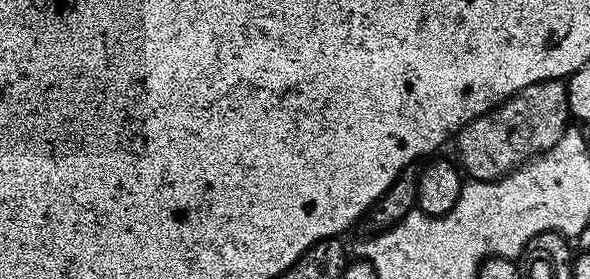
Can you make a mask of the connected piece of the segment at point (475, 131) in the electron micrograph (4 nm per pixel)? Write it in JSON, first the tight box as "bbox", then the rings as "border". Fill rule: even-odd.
{"bbox":[453,80,571,181],"border":[[[562,80],[533,83],[459,130],[453,141],[459,148],[458,164],[470,180],[497,181],[549,152],[568,132],[567,121],[571,120],[567,87]]]}

